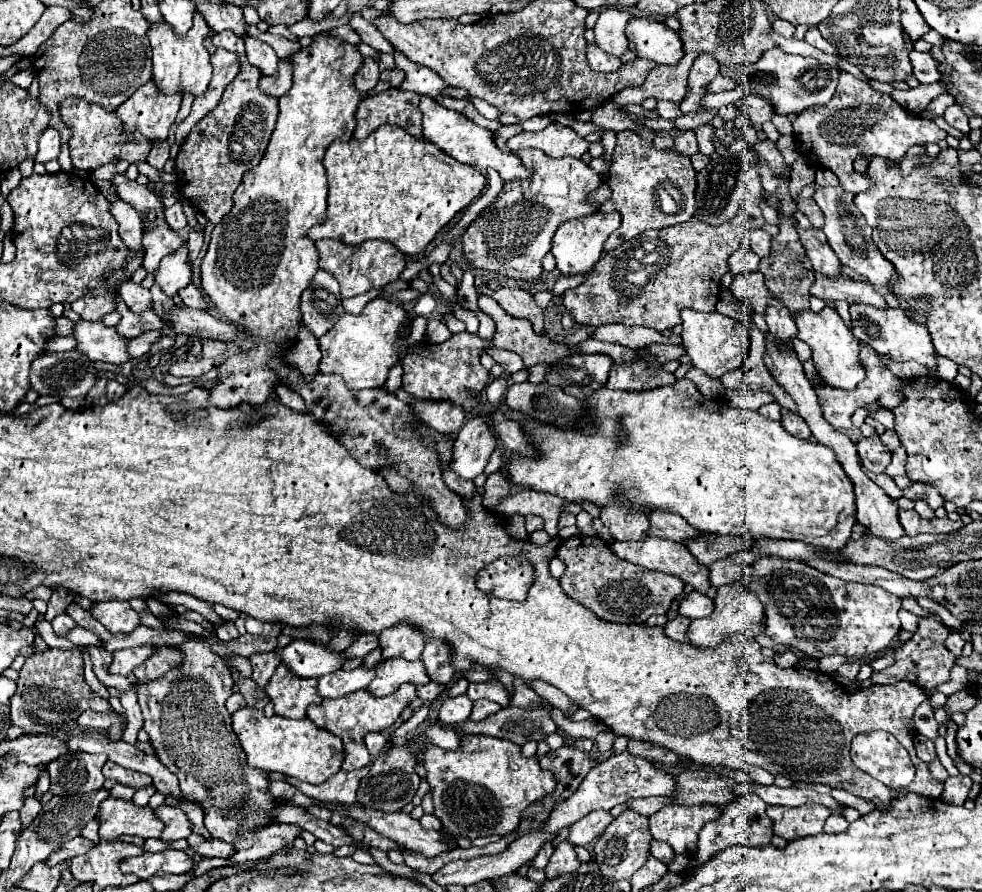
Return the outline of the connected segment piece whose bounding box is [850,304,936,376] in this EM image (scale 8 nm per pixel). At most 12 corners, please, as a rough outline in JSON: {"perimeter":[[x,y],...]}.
{"perimeter":[[850,304],[852,334],[892,362],[916,360],[932,376],[926,326],[898,308]]}

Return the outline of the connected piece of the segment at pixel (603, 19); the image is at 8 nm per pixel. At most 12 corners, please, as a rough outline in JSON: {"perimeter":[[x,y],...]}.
{"perimeter":[[616,8],[600,12],[594,34],[608,54],[628,50],[626,24],[632,14]]}

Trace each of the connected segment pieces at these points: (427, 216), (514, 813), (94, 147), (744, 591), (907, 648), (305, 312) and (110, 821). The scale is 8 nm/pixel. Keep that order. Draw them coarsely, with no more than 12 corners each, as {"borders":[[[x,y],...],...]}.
{"borders":[[[394,124],[326,150],[314,240],[422,252],[486,186]],[[462,736],[422,750],[434,816],[506,836],[554,776],[518,744]],[[66,98],[76,170],[144,162],[152,142],[122,138],[116,112]],[[746,580],[718,588],[714,612],[692,620],[690,644],[764,632],[764,606]],[[922,618],[894,652],[894,664],[872,672],[872,684],[910,680],[924,690],[946,682],[956,656],[948,628]],[[318,270],[300,298],[304,324],[324,336],[344,314],[338,280]],[[102,802],[98,834],[160,838],[164,824],[150,806]]]}

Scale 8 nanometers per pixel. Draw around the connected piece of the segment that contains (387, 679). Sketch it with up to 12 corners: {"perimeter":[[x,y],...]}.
{"perimeter":[[388,658],[370,682],[374,696],[388,696],[400,684],[428,684],[422,660]]}

